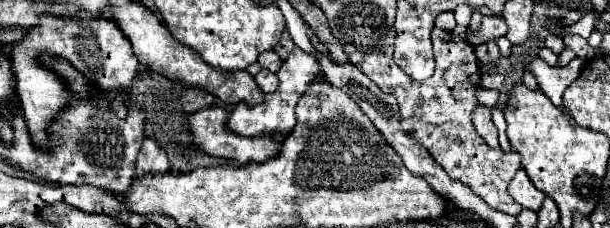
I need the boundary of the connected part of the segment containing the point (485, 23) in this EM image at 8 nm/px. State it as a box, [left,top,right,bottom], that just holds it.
[468,16,508,46]

